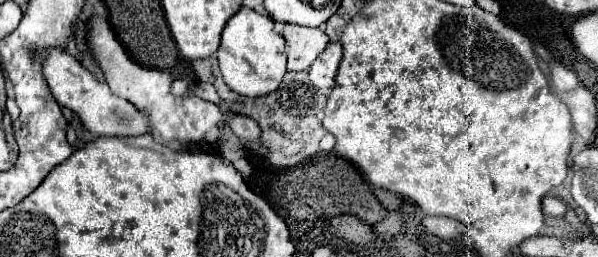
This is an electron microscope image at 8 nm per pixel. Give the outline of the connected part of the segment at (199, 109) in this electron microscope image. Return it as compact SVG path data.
M94 17L90 21L90 49L94 51L94 57L98 59L106 83L110 81L110 91L128 99L140 111L144 111L150 119L152 127L152 137L156 143L170 147L174 151L184 149L188 143L218 143L220 141L220 127L222 127L222 115L220 109L214 103L208 103L196 95L184 95L184 97L174 97L170 95L170 85L172 79L166 71L156 71L156 69L144 69L136 65L124 51L124 47L118 43L110 23L106 19Z

